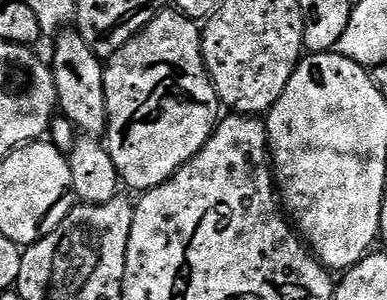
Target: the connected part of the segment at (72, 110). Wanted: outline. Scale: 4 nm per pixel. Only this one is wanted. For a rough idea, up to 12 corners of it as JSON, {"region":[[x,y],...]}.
{"region":[[76,29],[58,32],[58,105],[86,137],[106,134],[104,63]]}

